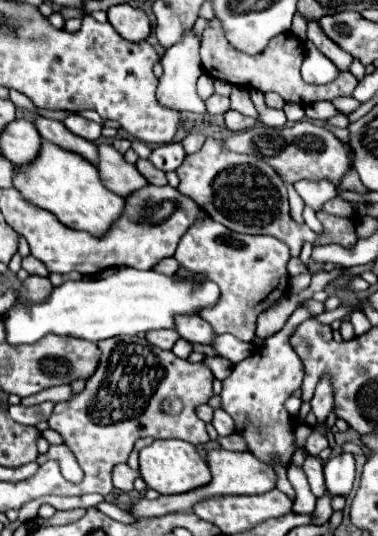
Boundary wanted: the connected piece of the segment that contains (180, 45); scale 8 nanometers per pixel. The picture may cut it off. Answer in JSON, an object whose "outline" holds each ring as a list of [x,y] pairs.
{"outline":[[[190,28],[188,32],[184,32],[182,40],[176,42],[174,46],[170,46],[160,64],[164,68],[164,76],[160,78],[160,86],[158,86],[158,100],[164,104],[164,106],[170,106],[178,112],[198,112],[198,114],[206,114],[206,108],[204,108],[204,102],[198,98],[196,94],[196,80],[204,74],[204,68],[200,64],[200,54],[198,54],[198,48],[200,48],[200,38],[196,36],[194,28]]]}

